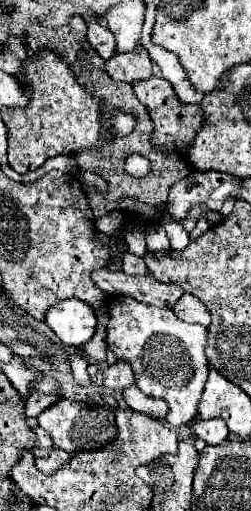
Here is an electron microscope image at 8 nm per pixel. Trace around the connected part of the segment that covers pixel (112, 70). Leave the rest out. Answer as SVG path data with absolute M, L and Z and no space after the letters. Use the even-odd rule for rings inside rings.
M138 44L138 50L132 50L130 54L114 52L112 58L106 60L106 72L120 82L138 82L152 76L152 64L150 56L144 50L144 46Z

